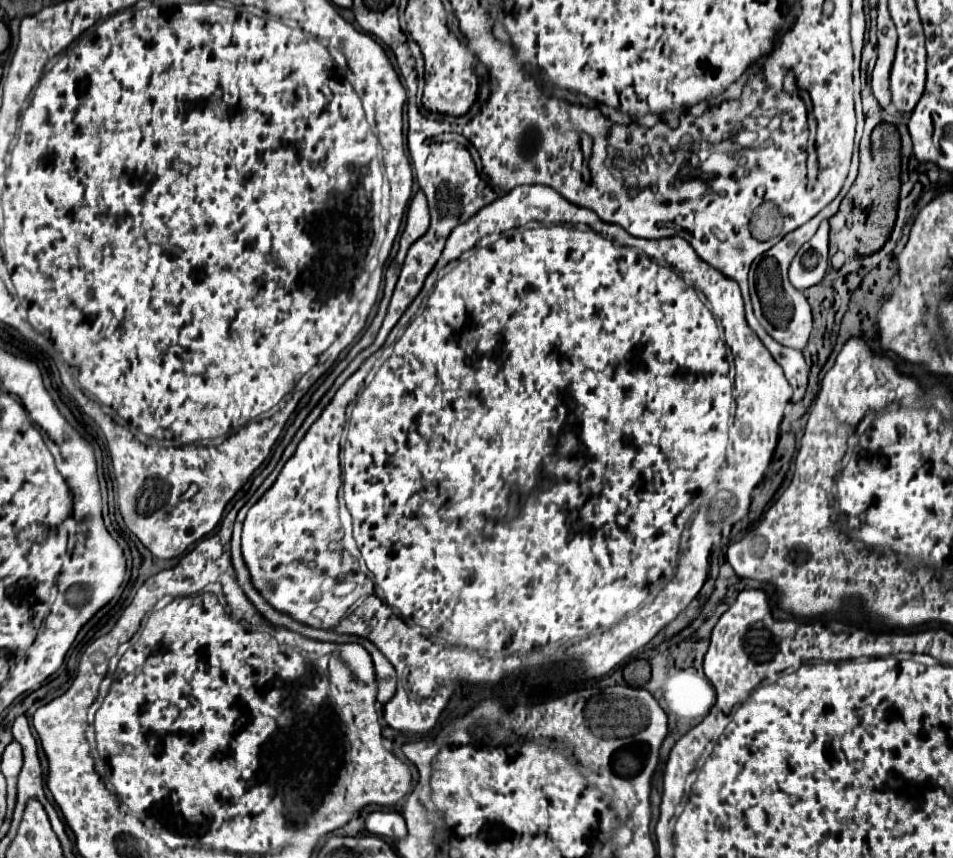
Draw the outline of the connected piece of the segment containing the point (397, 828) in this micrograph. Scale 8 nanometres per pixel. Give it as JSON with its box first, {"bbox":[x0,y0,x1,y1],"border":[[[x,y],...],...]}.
{"bbox":[366,811,406,837],"border":[[[374,811],[366,817],[366,829],[372,835],[380,835],[380,837],[404,837],[406,831],[406,821],[400,813],[396,811]]]}

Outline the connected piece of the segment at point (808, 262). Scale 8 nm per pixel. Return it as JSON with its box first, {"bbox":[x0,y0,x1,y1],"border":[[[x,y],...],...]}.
{"bbox":[790,221,828,291],"border":[[[822,221],[816,235],[796,253],[790,265],[790,283],[798,291],[804,291],[822,281],[828,269],[828,231],[828,221]]]}

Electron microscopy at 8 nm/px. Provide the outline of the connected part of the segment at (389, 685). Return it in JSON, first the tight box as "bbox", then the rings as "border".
{"bbox":[360,639,396,705],"border":[[[362,639],[360,645],[370,653],[372,661],[374,661],[376,681],[378,681],[378,695],[376,695],[376,699],[378,699],[378,703],[384,705],[396,693],[396,673],[394,673],[394,667],[390,665],[390,661],[386,661],[386,657],[382,657],[378,653],[378,649],[370,641]]]}

